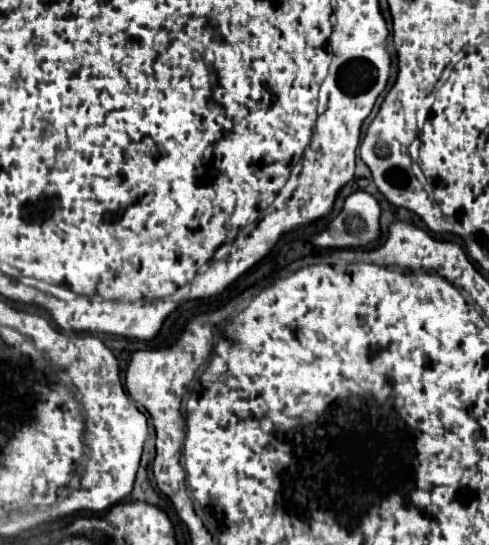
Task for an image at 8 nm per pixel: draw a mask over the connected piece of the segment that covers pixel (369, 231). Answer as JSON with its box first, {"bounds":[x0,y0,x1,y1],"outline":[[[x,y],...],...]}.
{"bounds":[312,192,380,248],"outline":[[[354,192],[328,228],[312,236],[312,242],[318,248],[366,248],[378,238],[380,204],[368,192]]]}

